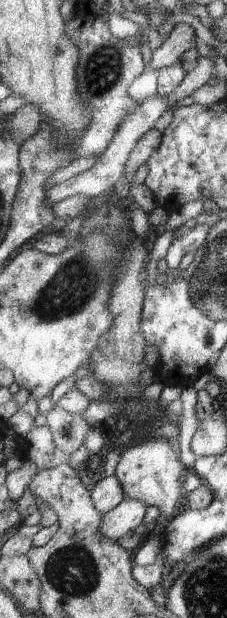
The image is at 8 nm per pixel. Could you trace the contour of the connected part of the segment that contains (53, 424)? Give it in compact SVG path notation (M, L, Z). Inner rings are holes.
M54 406L46 417L46 425L53 431L55 444L68 455L83 446L83 440L93 427L80 414L67 412L59 406Z

